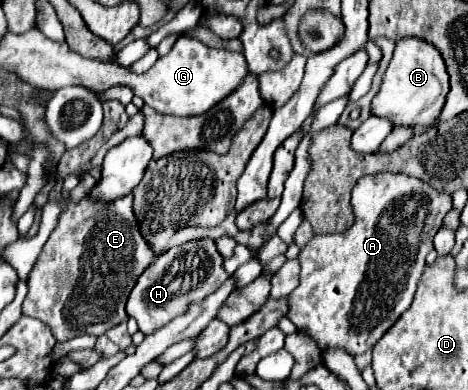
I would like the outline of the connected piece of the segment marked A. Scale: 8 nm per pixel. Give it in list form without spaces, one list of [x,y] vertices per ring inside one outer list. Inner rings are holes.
[[[379,172],[359,178],[351,192],[351,206],[355,214],[351,228],[341,234],[313,236],[301,250],[301,282],[287,296],[287,318],[299,332],[313,338],[321,352],[339,346],[341,350],[347,350],[347,354],[357,356],[371,350],[411,306],[417,282],[425,270],[425,256],[433,250],[433,236],[441,228],[445,214],[451,210],[451,196],[437,192],[413,176]]]

